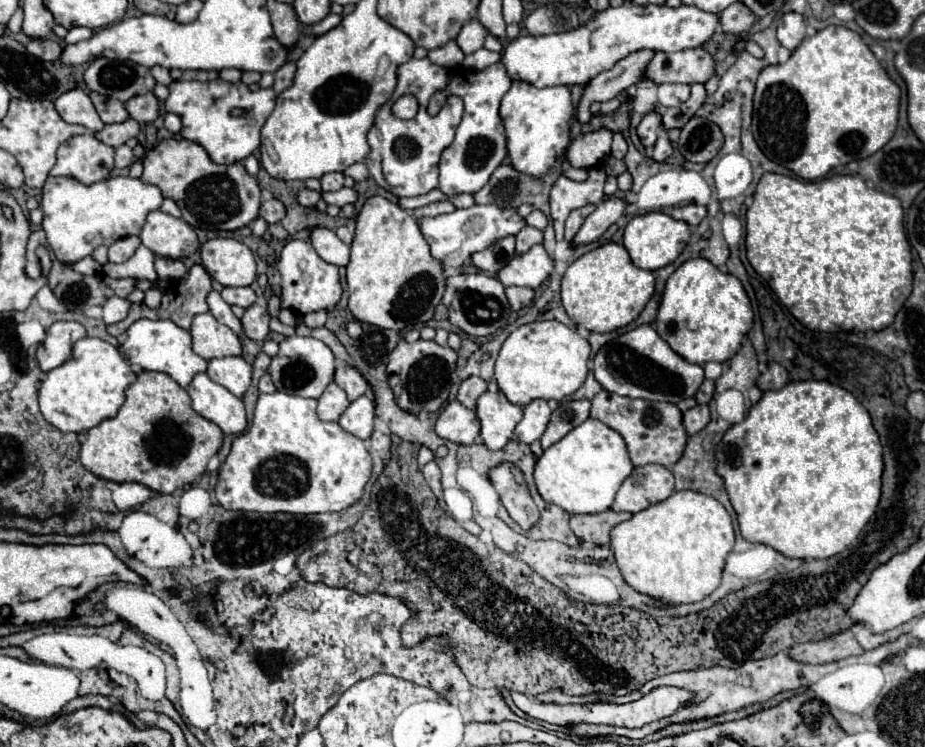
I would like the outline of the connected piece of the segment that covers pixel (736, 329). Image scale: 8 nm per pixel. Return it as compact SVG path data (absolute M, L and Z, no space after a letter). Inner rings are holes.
M692 258L668 278L654 330L676 354L702 366L710 360L724 362L734 356L742 336L752 328L752 318L752 306L740 280L720 272L704 258Z

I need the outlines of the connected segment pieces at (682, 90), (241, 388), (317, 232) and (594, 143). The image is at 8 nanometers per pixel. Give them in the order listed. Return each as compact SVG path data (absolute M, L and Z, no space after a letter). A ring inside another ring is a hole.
M660 84L658 86L658 102L666 108L670 106L680 106L686 102L690 96L690 86L688 84Z
M242 356L214 358L208 362L206 374L220 386L228 388L234 396L242 398L252 380L252 366Z
M316 226L310 230L310 244L316 250L316 254L336 266L346 266L350 258L350 246L346 246L334 230L326 226Z
M598 128L576 138L568 148L568 162L574 168L590 168L606 160L612 144L612 132L608 128Z

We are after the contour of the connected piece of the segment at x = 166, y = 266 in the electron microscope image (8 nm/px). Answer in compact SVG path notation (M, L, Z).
M156 258L154 264L156 272L160 278L182 278L182 260L174 260L174 258Z

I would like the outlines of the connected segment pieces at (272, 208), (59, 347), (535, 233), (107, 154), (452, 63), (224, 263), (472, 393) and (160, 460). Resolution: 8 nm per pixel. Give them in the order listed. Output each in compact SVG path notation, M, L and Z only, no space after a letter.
M266 200L266 202L262 202L260 204L260 216L268 222L268 224L276 224L276 222L280 222L282 218L284 218L284 214L286 214L286 208L284 208L284 204L282 202L278 202L278 200Z
M54 322L46 330L46 338L36 350L36 358L44 372L60 366L70 358L72 346L76 340L84 338L86 330L78 322Z
M524 226L516 234L516 252L526 252L530 246L540 244L540 242L542 242L542 230L532 228L532 226Z
M82 134L58 148L58 160L50 176L72 176L84 184L92 184L108 178L112 168L114 148L94 138L94 134Z
M450 40L446 46L428 52L430 62L434 62L436 66L442 66L442 68L458 68L458 66L462 66L464 56L466 54L462 54L456 40Z
M214 238L200 248L202 266L222 286L250 286L256 278L254 254L230 238Z
M470 376L470 378L466 378L466 380L460 384L460 388L458 388L458 400L460 400L466 408L474 410L474 404L476 404L476 400L478 400L478 396L480 396L482 392L486 392L486 382L484 382L480 376Z
M140 372L136 382L126 388L126 402L116 416L102 420L98 426L86 432L80 446L80 460L84 468L104 480L112 482L138 482L158 494L172 494L174 490L194 484L204 472L212 454L222 446L222 430L194 412L190 406L190 396L178 382L174 382L164 372Z

